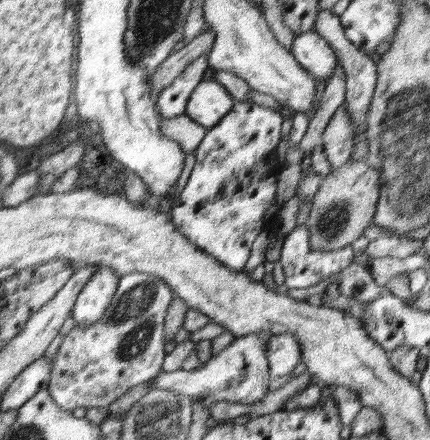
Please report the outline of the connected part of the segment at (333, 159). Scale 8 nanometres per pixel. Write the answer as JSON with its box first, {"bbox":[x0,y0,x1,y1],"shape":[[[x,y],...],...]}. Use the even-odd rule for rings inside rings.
{"bbox":[321,104,355,168],"shape":[[[343,104],[331,118],[321,139],[327,162],[332,168],[339,168],[351,159],[355,145],[355,126]]]}

